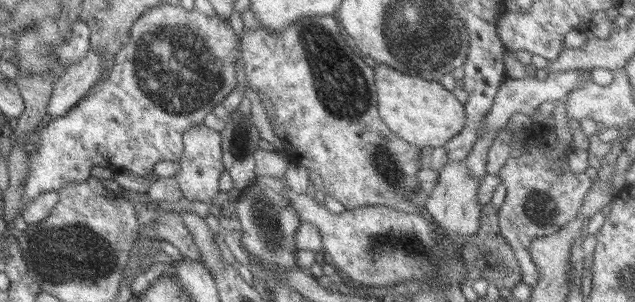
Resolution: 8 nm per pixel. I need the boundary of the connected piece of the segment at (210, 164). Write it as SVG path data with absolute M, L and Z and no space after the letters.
M203 124L189 127L182 136L183 152L178 160L179 170L174 175L183 202L202 202L210 204L210 200L220 192L218 181L223 172L221 162L220 134Z

